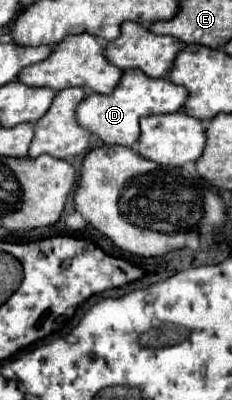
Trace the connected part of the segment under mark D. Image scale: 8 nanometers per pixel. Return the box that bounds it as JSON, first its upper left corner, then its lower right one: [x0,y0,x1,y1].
[76,69,188,147]

